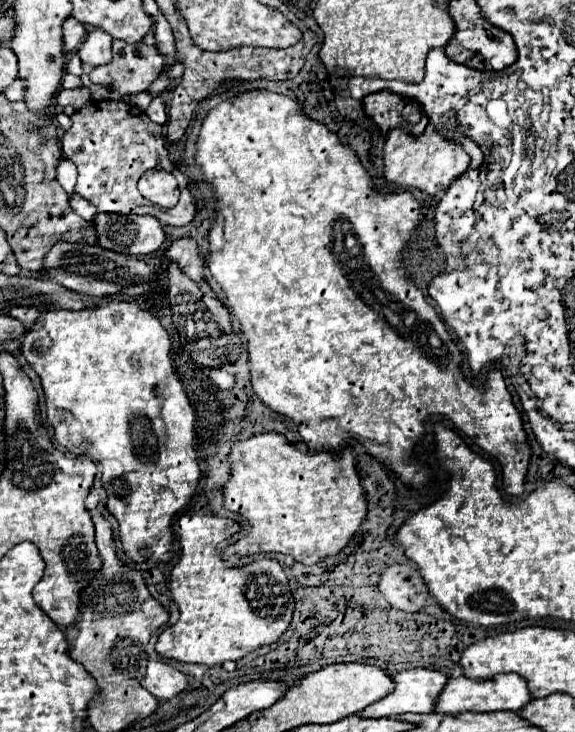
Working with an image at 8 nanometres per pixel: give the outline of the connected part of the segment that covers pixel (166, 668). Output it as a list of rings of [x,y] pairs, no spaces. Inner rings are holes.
[[[148,660],[146,674],[140,682],[148,692],[156,696],[156,700],[168,700],[174,698],[178,692],[188,688],[186,676],[176,670],[172,664],[162,660]]]

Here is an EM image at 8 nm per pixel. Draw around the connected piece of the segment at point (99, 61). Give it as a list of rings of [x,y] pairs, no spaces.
[[[94,28],[90,34],[86,34],[86,40],[76,52],[84,64],[92,66],[104,66],[112,60],[112,36],[104,30]]]

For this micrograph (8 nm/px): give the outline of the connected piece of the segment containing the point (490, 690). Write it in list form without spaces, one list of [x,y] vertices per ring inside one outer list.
[[[498,674],[490,680],[470,680],[466,676],[450,678],[436,702],[436,712],[440,714],[460,714],[460,712],[494,712],[494,710],[522,710],[530,702],[530,690],[526,680],[518,674]]]

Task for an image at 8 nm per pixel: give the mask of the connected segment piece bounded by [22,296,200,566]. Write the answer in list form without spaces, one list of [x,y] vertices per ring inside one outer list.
[[[106,296],[94,302],[94,306],[84,308],[84,310],[44,310],[38,322],[34,322],[32,328],[22,334],[22,356],[26,362],[34,368],[34,372],[42,380],[42,388],[46,394],[46,416],[48,422],[54,428],[54,438],[60,446],[64,446],[70,454],[74,456],[84,456],[94,462],[98,462],[104,472],[102,472],[102,488],[106,490],[106,508],[108,512],[118,520],[120,524],[120,542],[124,552],[130,556],[130,560],[138,564],[148,564],[154,566],[158,562],[168,562],[176,554],[176,544],[172,536],[172,518],[174,514],[186,506],[196,492],[198,478],[200,478],[200,468],[196,462],[194,454],[194,410],[190,406],[190,400],[184,392],[182,382],[178,380],[174,368],[172,368],[172,358],[170,358],[170,338],[168,332],[162,328],[160,320],[152,316],[150,312],[144,312],[136,302],[120,300],[118,296]]]

